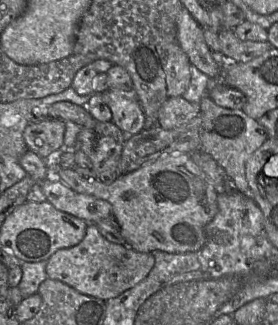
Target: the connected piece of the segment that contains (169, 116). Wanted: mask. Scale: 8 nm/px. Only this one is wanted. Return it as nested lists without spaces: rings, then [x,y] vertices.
[[[182,96],[168,98],[157,114],[157,125],[163,129],[178,128],[197,115],[200,115],[200,103],[192,103]]]

